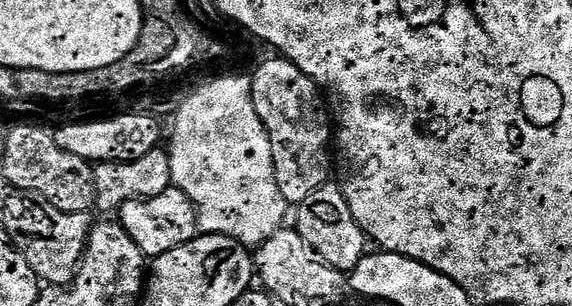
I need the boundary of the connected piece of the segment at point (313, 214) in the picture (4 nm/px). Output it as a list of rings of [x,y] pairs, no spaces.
[[[329,184],[318,188],[314,196],[306,196],[306,200],[299,203],[300,215],[294,222],[294,228],[306,240],[306,244],[326,264],[345,272],[356,269],[356,265],[366,256],[364,242],[366,235],[358,220],[354,220],[354,212],[350,212],[348,195],[345,187]]]

